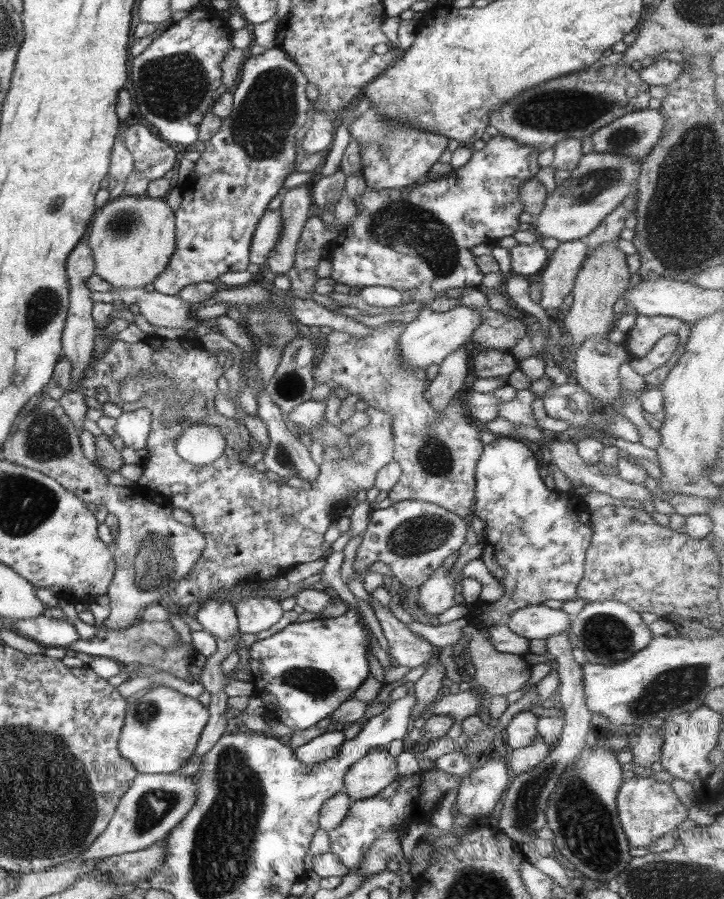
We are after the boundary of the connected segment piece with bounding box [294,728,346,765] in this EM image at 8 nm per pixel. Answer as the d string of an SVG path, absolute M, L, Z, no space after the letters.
M331 728L310 742L294 749L296 758L303 764L320 763L329 758L335 758L338 748L346 742L343 728Z

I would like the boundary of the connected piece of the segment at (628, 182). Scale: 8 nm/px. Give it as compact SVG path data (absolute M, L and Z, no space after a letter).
M595 151L584 154L579 165L571 170L570 177L559 181L556 189L548 192L544 206L532 220L532 230L539 238L554 238L560 242L584 240L607 214L637 190L640 169L642 163L636 163L631 157Z

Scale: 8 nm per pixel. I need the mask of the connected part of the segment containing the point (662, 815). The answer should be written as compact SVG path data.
M633 776L623 780L616 799L618 820L631 848L648 848L657 839L678 828L688 818L688 811L671 788L666 776Z

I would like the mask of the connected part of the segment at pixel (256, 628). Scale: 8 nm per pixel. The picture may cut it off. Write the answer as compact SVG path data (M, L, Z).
M244 597L235 604L235 611L239 632L250 637L272 629L283 616L280 601L272 597Z

